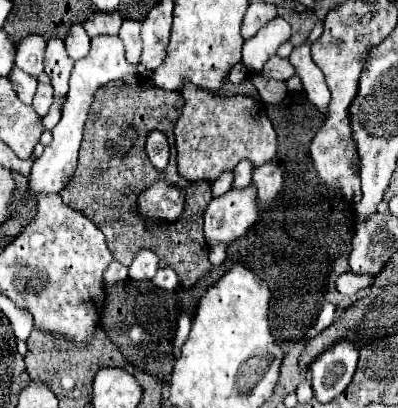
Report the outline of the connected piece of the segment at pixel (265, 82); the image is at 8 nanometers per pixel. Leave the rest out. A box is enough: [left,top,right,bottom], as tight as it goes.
[253,74,287,104]

